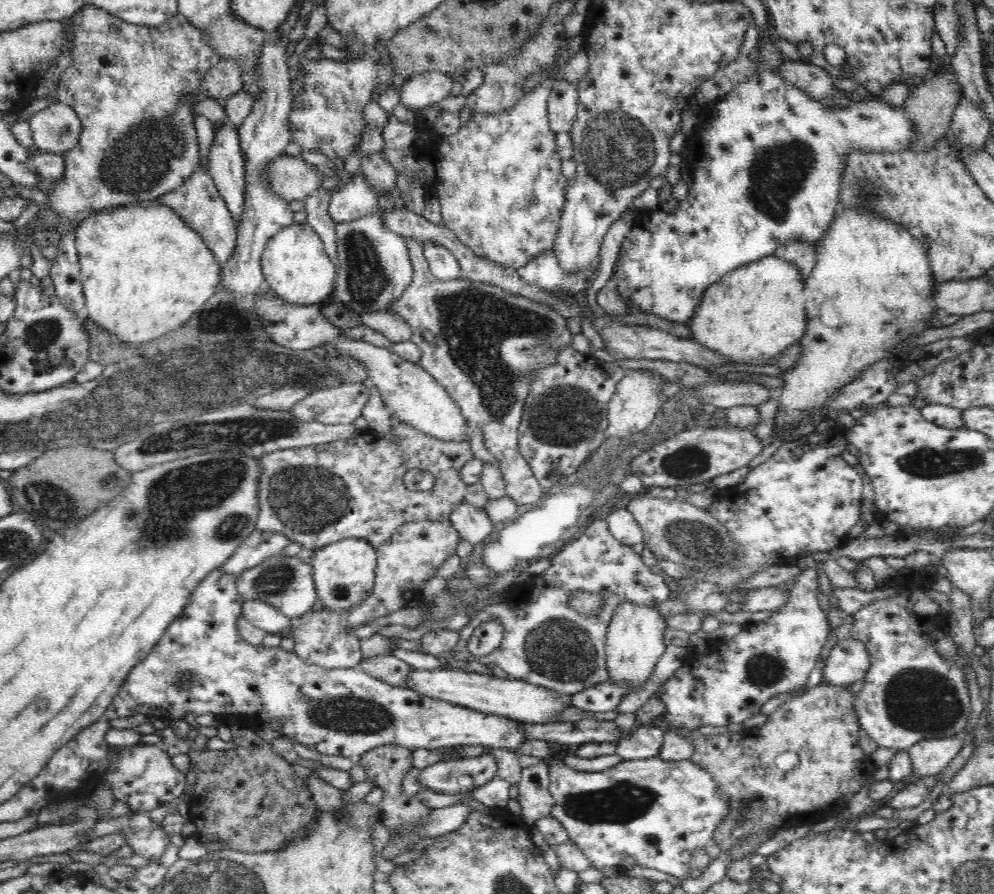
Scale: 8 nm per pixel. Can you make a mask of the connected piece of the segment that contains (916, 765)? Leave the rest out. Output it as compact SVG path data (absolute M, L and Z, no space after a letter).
M946 736L934 740L920 740L906 751L912 761L910 777L926 778L940 774L960 752L963 746L962 736Z

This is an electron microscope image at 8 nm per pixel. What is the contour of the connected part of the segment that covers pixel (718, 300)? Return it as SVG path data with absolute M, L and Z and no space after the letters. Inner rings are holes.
M768 255L754 262L748 263L747 265L739 266L730 272L727 272L717 283L711 284L702 295L701 301L698 303L696 310L694 311L694 316L692 320L688 322L687 326L690 329L691 339L694 342L699 342L709 348L710 350L715 350L720 352L722 356L725 356L731 362L736 362L736 364L752 364L752 366L762 366L768 365L768 362L772 362L776 356L780 356L786 348L790 348L792 344L796 342L801 342L801 338L804 336L807 327L807 312L805 311L806 297L804 296L804 284L802 284L802 275L798 271L796 265L791 262L784 261L779 257L774 255Z

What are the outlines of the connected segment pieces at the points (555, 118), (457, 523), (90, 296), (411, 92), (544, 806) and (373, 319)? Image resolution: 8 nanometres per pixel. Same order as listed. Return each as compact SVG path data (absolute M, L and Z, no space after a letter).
M565 80L556 81L548 98L548 120L552 132L569 132L578 112L578 87Z
M462 500L450 514L449 521L459 536L475 546L484 544L484 540L492 534L495 527L485 507L472 506L465 500Z
M150 201L146 203L136 203L132 205L120 205L111 207L101 212L92 212L90 216L86 217L78 226L76 230L75 242L79 265L81 268L81 279L83 282L83 291L86 299L86 310L88 310L87 319L95 322L96 325L107 330L112 336L118 340L126 342L127 344L134 344L141 349L144 344L148 342L157 343L158 339L165 336L166 333L172 334L178 327L186 324L190 319L214 294L221 289L221 266L214 258L213 252L208 248L208 245L202 240L202 237L196 230L190 228L188 224L184 224L170 206L159 204L157 201Z
M439 71L412 75L399 90L400 103L410 109L410 112L426 110L446 99L453 84L449 74Z
M549 759L521 770L517 801L522 809L520 818L531 827L539 818L548 817L556 804L550 795L549 784Z
M378 310L377 312L364 312L360 316L364 326L381 332L392 343L410 341L412 338L411 326L398 314L388 310Z

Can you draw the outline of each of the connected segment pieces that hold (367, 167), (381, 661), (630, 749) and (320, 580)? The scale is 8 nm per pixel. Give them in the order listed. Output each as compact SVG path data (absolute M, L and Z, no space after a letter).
M382 151L361 158L361 166L361 173L370 186L377 193L380 193L382 202L388 193L398 189L396 186L397 171L392 167L392 164L386 159Z
M390 652L363 659L359 668L368 672L370 676L383 680L392 686L409 688L407 686L407 676L413 667L399 660Z
M642 725L617 742L616 754L623 760L659 756L665 732L654 726Z
M348 538L317 550L311 561L318 598L324 609L343 611L355 607L372 594L375 584L377 553L366 539Z

